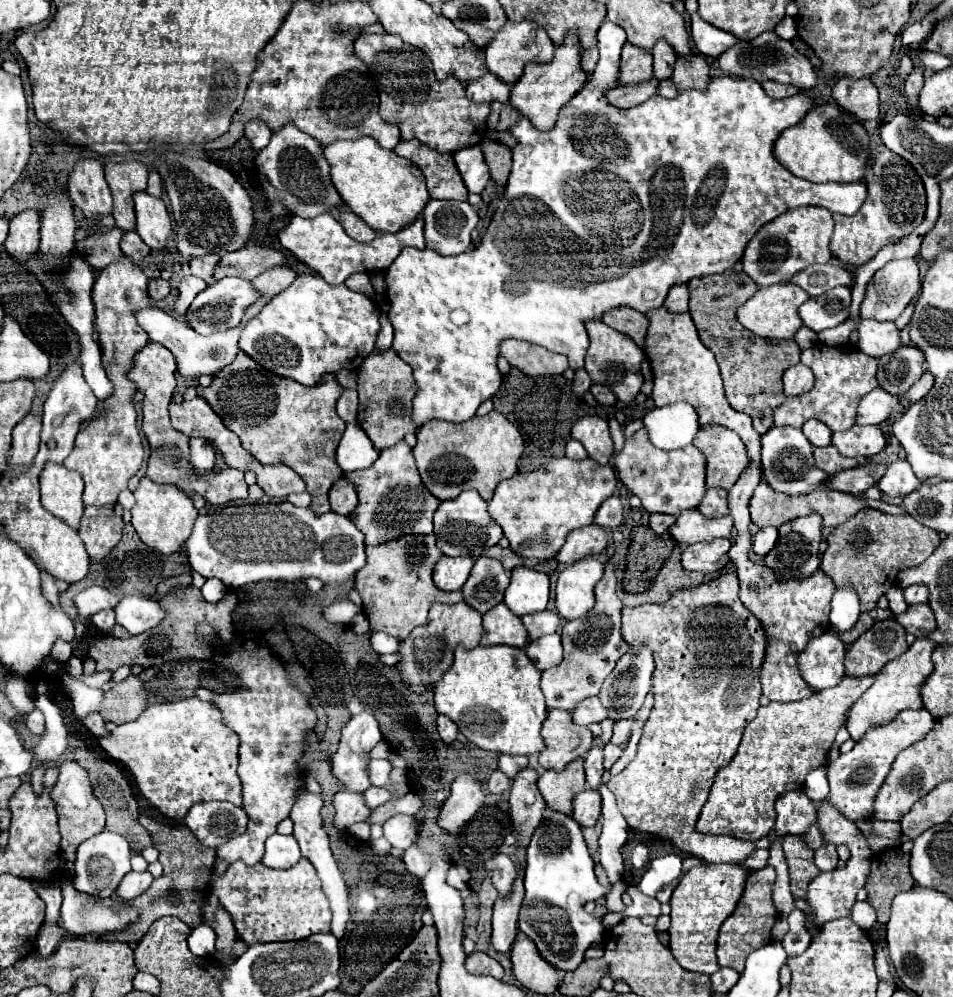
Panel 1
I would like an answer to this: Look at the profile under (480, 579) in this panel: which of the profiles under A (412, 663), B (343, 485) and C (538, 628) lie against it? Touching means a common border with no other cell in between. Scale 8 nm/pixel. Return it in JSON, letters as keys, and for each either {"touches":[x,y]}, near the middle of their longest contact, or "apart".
{"A":{"touches":[472,607]},"B":"apart","C":"apart"}

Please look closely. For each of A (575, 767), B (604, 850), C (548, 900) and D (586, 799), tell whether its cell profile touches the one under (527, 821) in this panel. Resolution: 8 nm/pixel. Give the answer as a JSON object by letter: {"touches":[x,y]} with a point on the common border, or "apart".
{"A":{"touches":[541,793]},"B":"apart","C":{"touches":[530,839]},"D":"apart"}

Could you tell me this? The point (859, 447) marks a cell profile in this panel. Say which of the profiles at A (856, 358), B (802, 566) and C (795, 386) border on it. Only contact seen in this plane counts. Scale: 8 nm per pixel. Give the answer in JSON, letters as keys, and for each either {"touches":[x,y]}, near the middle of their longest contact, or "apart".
{"A":{"touches":[844,429]},"B":"apart","C":"apart"}

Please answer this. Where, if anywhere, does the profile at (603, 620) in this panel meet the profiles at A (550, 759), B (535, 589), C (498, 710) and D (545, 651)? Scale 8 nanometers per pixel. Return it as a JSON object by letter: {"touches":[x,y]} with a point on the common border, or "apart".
{"A":{"touches":[560,708]},"B":"apart","C":{"touches":[543,692]},"D":{"touches":[559,662]}}

